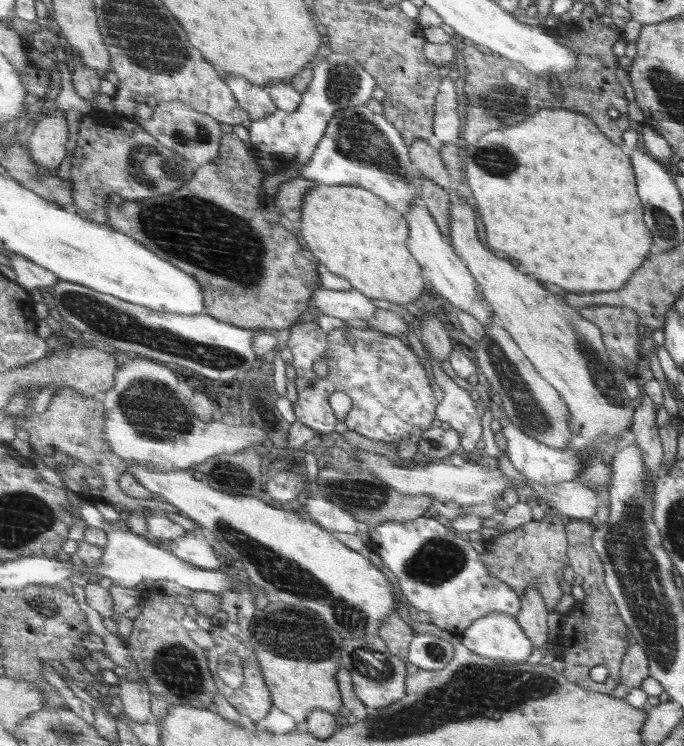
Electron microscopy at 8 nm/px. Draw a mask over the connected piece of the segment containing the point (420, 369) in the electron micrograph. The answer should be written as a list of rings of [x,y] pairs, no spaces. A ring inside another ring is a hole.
[[[311,321],[292,327],[286,347],[293,355],[296,372],[298,399],[293,403],[296,421],[313,428],[317,434],[331,433],[337,419],[328,397],[332,392],[345,392],[353,404],[344,417],[348,430],[376,442],[394,443],[402,460],[418,456],[421,435],[435,427],[436,408],[442,400],[434,396],[430,364],[414,352],[405,336],[350,326],[324,332],[318,322]],[[320,357],[329,358],[329,373],[322,378],[312,370]]]

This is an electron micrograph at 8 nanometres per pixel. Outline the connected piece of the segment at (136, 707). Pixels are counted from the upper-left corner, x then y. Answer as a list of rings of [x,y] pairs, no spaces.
[[[140,675],[137,682],[122,681],[120,697],[124,704],[124,712],[138,724],[146,724],[151,716],[150,690],[144,677]]]

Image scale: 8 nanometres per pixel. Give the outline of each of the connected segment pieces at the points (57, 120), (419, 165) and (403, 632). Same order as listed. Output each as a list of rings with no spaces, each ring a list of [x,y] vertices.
[[[56,108],[49,117],[39,121],[28,140],[36,163],[47,171],[56,171],[68,156],[70,126],[65,110]]]
[[[423,138],[416,139],[409,146],[409,157],[413,166],[419,172],[419,178],[427,178],[438,183],[442,188],[450,190],[448,184],[448,173],[442,164],[438,150],[430,148]]]
[[[396,610],[386,620],[383,620],[377,635],[386,643],[388,652],[392,656],[404,663],[409,662],[407,659],[409,644],[415,632],[400,618]]]

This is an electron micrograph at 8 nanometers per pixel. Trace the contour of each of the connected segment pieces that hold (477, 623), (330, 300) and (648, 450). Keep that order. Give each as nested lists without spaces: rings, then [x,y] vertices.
[[[491,612],[475,620],[460,639],[466,648],[480,656],[512,663],[526,661],[533,650],[521,623],[505,612]]]
[[[317,288],[313,296],[313,306],[326,316],[334,316],[343,321],[348,319],[368,320],[374,316],[376,306],[370,298],[359,290],[350,291]]]
[[[644,394],[641,403],[633,415],[631,438],[635,444],[644,449],[646,469],[654,477],[661,475],[663,461],[663,446],[659,437],[659,427],[656,425],[654,401]]]

